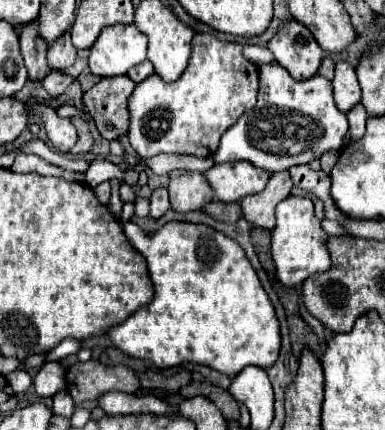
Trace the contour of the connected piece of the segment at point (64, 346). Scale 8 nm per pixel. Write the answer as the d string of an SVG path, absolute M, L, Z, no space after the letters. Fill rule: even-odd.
M66 338L66 340L62 340L52 352L48 352L48 356L46 356L46 360L48 362L54 362L54 360L60 360L60 358L64 358L64 356L70 356L70 354L76 354L78 350L82 348L82 342L80 340L70 340L70 338Z

